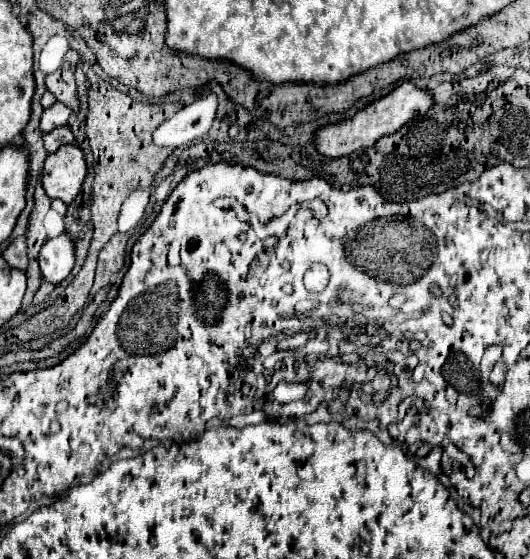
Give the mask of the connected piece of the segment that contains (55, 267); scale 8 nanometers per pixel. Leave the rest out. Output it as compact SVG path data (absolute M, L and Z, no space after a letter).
M60 234L44 244L40 250L42 278L52 284L60 284L74 268L74 250L68 234Z

